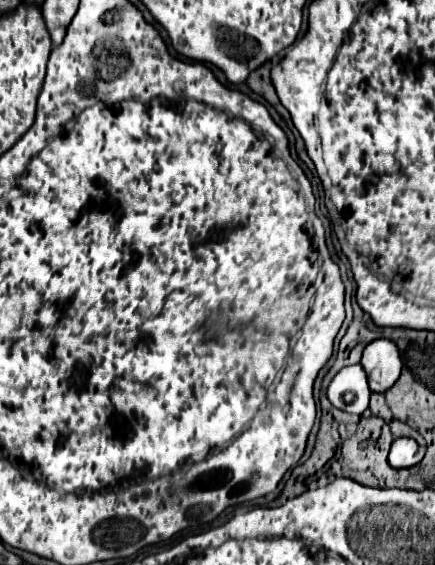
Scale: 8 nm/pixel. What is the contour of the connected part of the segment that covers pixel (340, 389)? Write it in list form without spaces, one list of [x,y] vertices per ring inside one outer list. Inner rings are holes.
[[[362,365],[342,367],[330,381],[326,395],[336,409],[362,415],[368,409],[370,401],[368,379]]]

